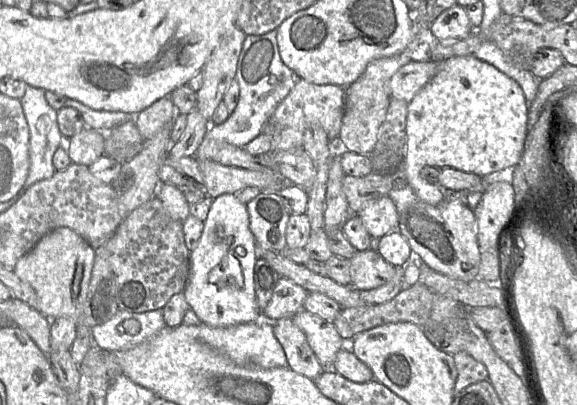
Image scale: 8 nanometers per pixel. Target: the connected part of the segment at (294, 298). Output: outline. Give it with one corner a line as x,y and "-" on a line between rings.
280,277
267,307
262,311
263,320
275,322
280,318
293,317
303,309
308,291
292,280

